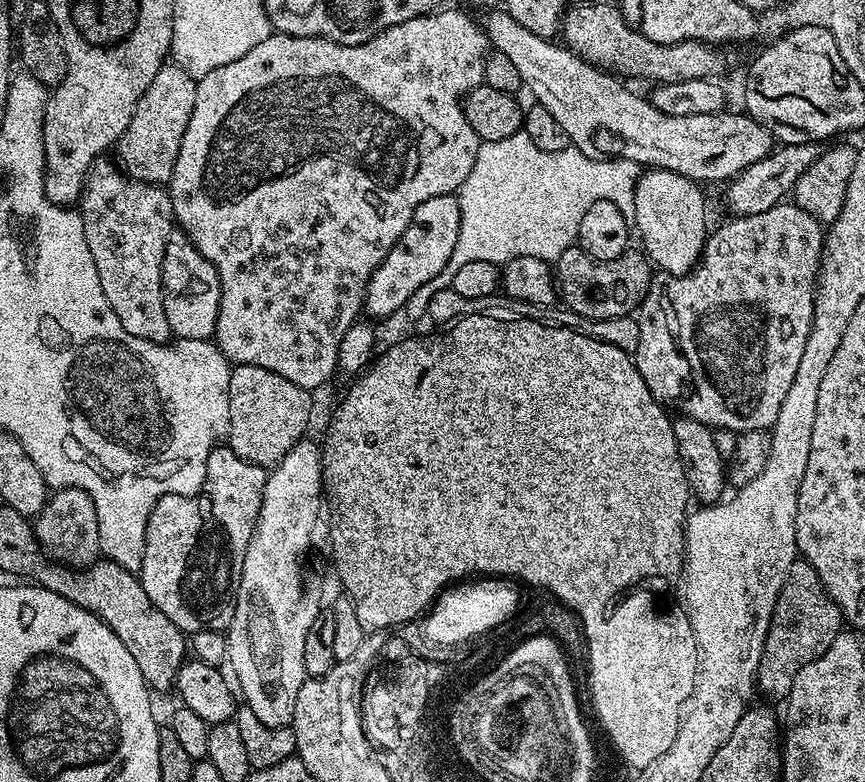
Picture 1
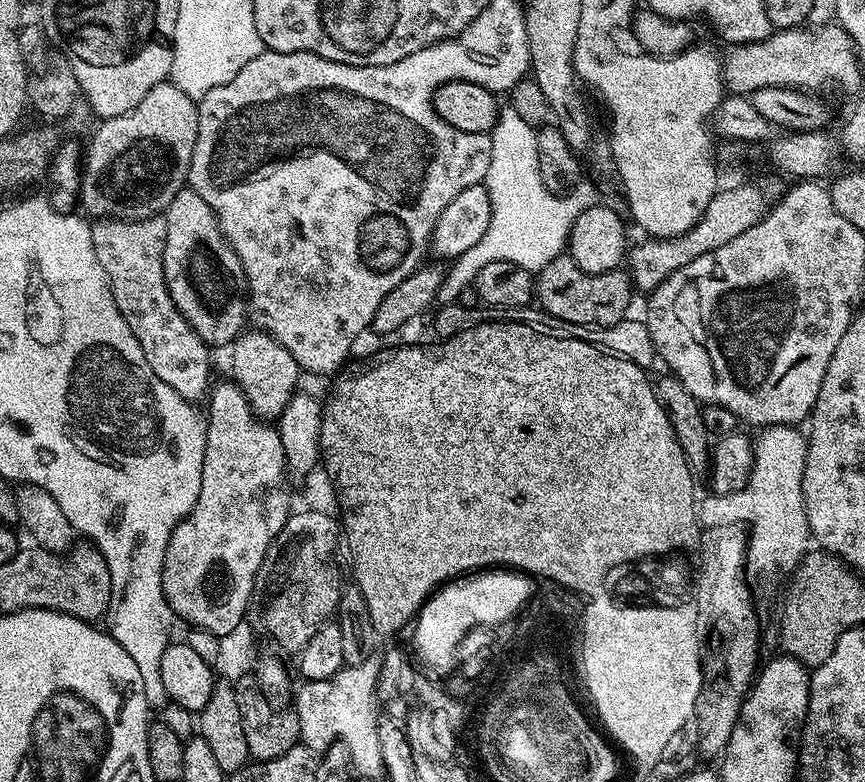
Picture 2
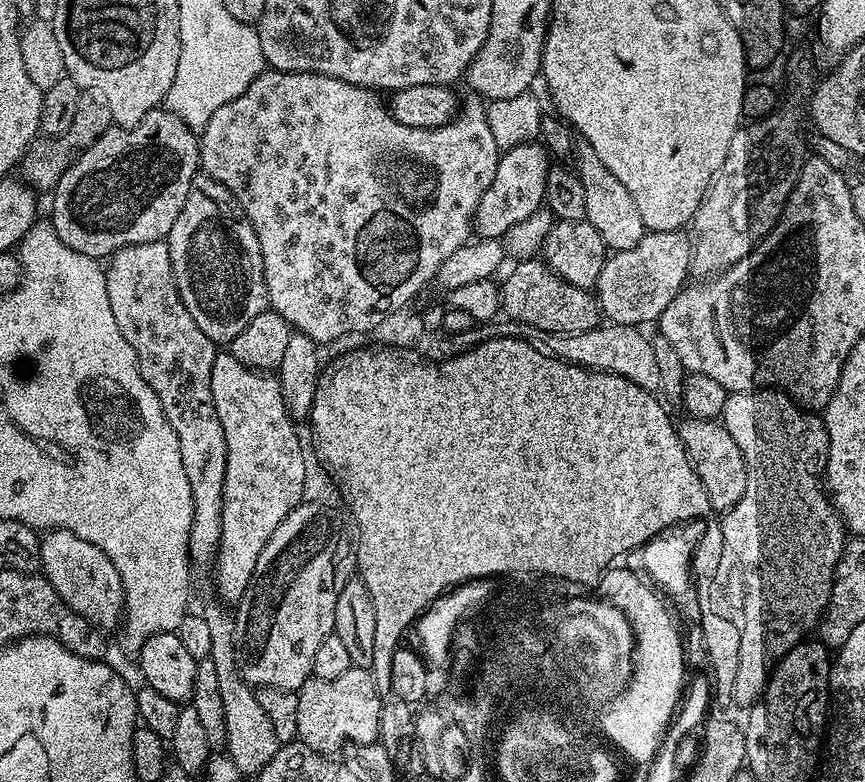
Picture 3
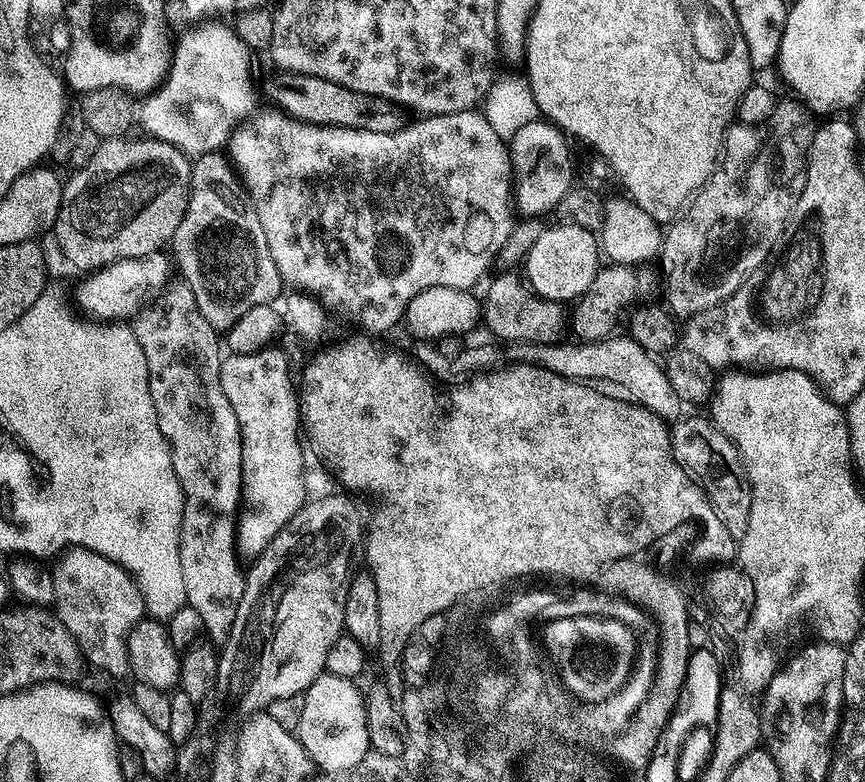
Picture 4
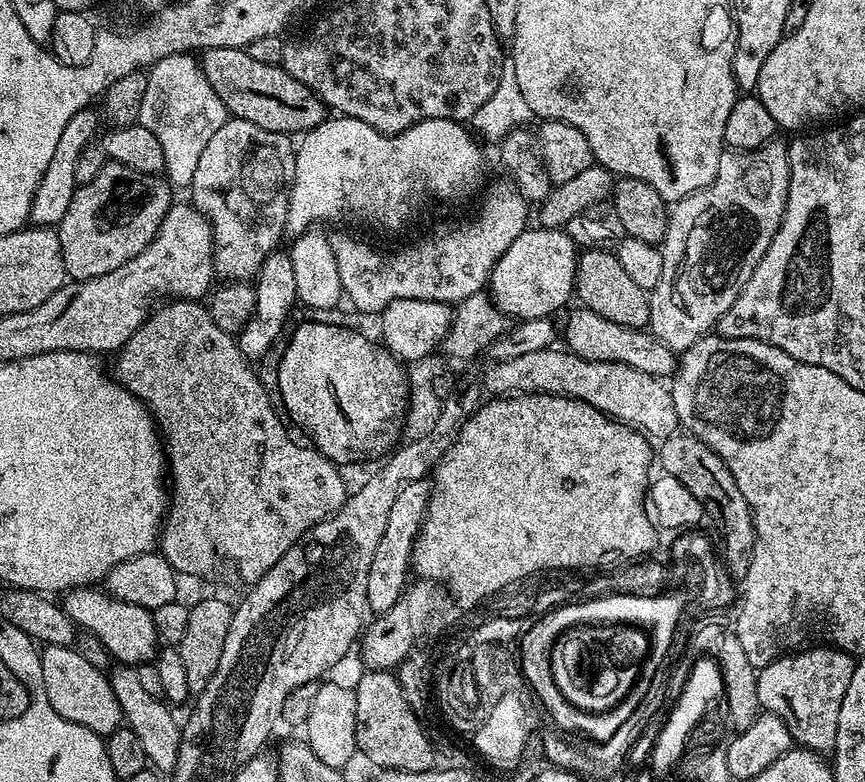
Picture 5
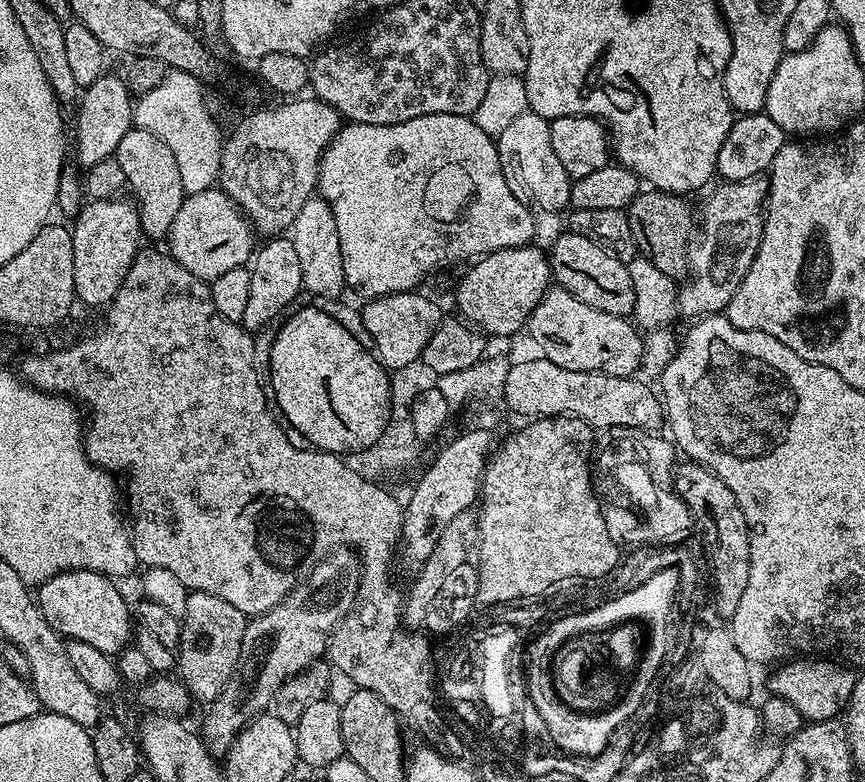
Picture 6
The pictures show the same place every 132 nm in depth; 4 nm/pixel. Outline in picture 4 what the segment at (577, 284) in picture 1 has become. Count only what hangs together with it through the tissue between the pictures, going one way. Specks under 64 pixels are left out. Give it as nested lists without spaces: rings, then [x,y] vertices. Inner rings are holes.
[[[504,270],[501,273],[501,276],[494,277],[495,275],[493,275],[487,281],[487,284],[489,283],[488,293],[483,293],[483,327],[488,327],[497,336],[493,336],[497,341],[513,340],[513,345],[516,346],[525,342],[535,342],[538,344],[557,343],[561,339],[560,331],[563,328],[565,331],[566,328],[565,305],[555,300],[541,299],[515,271]]]

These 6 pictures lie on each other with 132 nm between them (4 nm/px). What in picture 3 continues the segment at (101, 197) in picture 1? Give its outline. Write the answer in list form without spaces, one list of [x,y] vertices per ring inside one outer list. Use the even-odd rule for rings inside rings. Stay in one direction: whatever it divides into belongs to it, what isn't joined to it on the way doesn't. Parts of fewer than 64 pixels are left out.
[[[164,240],[142,242],[118,250],[107,261],[104,277],[106,294],[110,294],[110,310],[114,310],[114,322],[118,322],[122,338],[126,338],[126,342],[130,342],[130,346],[136,351],[142,378],[146,378],[150,390],[158,394],[158,402],[162,402],[162,410],[174,434],[178,434],[182,467],[186,470],[186,478],[190,478],[190,494],[194,498],[194,518],[190,522],[188,543],[189,561],[200,568],[207,564],[208,567],[215,565],[216,551],[222,538],[222,502],[226,474],[226,438],[222,434],[222,422],[218,422],[218,410],[214,410],[214,394],[210,394],[210,370],[214,366],[217,345],[206,338],[206,334],[198,330],[198,322],[190,318],[190,310],[186,310],[178,294],[168,245]]]

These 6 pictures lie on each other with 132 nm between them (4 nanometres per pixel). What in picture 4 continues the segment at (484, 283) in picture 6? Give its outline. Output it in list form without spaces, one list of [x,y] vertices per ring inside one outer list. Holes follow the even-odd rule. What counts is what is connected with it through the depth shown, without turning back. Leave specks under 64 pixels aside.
[[[567,222],[559,223],[553,228],[552,225],[545,227],[542,238],[538,238],[534,246],[530,246],[527,256],[522,261],[522,276],[528,287],[543,300],[575,302],[600,273],[600,242],[597,233],[582,230],[582,226],[574,226]]]

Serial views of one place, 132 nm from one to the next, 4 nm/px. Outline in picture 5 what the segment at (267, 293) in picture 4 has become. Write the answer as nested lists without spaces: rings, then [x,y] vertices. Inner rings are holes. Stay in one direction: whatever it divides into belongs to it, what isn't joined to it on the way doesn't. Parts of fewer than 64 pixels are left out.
[[[230,118],[218,131],[214,138],[206,142],[206,150],[202,150],[202,158],[198,158],[198,167],[194,170],[194,178],[190,189],[190,203],[193,208],[204,215],[208,225],[212,228],[212,266],[215,275],[224,282],[248,282],[259,272],[262,262],[271,252],[277,251],[280,235],[285,235],[288,227],[288,193],[292,191],[292,179],[294,178],[294,162],[296,161],[296,149],[291,135],[283,132],[271,132],[262,130],[262,126],[254,126],[254,122]]]

